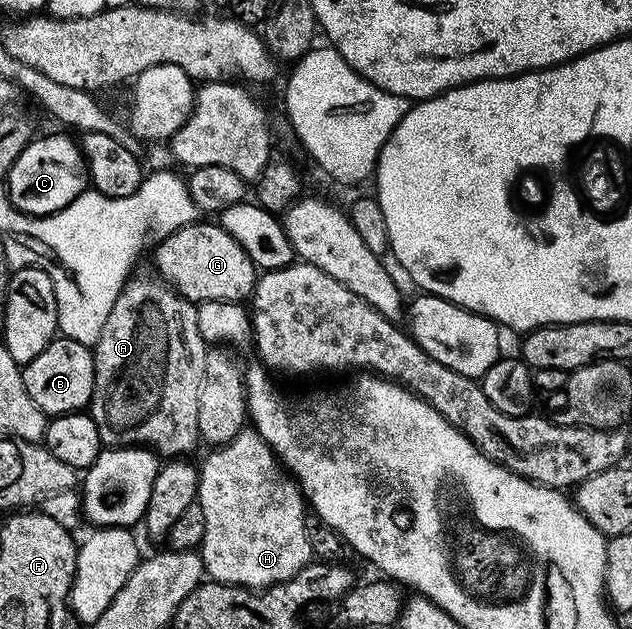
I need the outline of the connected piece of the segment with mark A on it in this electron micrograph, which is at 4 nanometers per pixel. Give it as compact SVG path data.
M160 278L130 279L121 289L115 306L92 349L95 362L95 390L87 409L99 430L102 445L110 448L144 446L161 458L185 458L199 445L199 389L207 341L199 330L198 305L179 295L172 284Z

